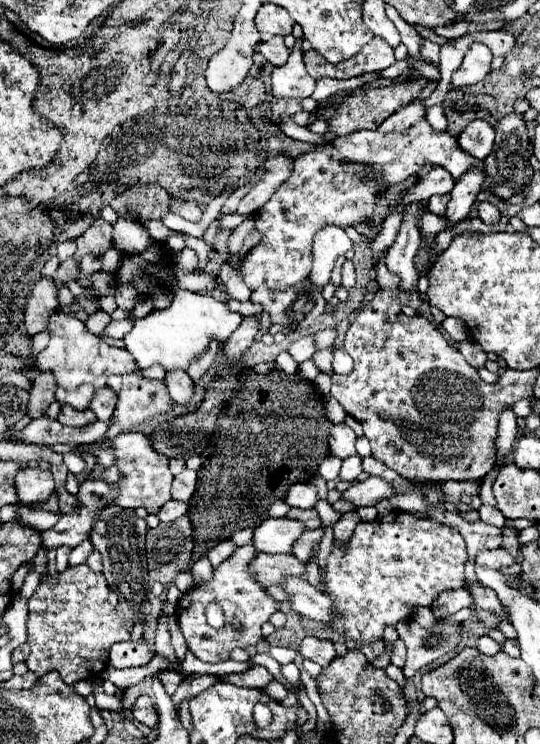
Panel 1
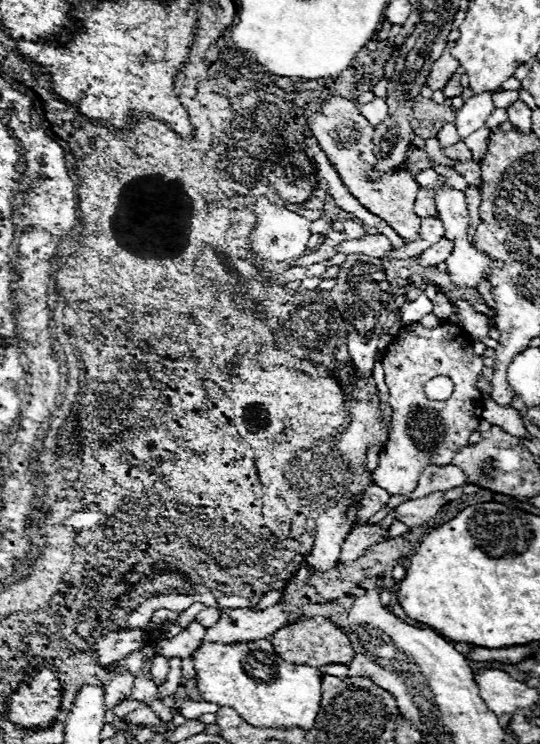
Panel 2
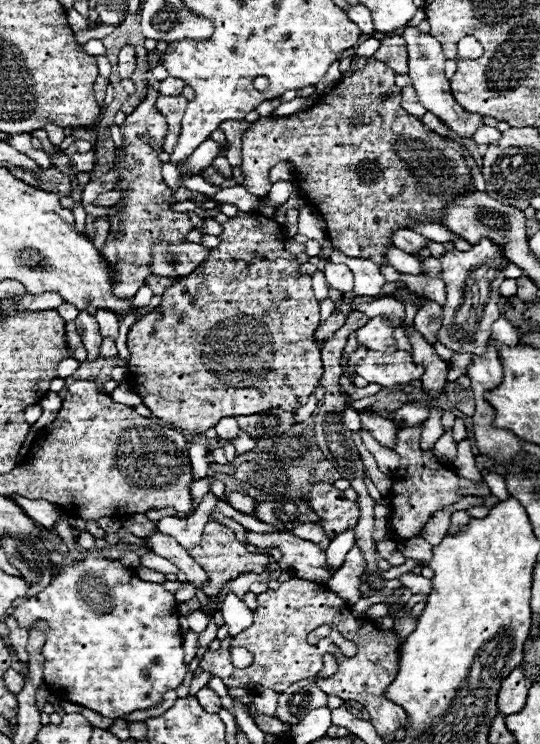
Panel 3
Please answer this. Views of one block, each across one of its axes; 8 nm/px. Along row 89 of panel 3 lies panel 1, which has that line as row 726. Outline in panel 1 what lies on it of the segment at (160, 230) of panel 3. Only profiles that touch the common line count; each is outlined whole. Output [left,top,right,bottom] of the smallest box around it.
[132,696,158,728]

